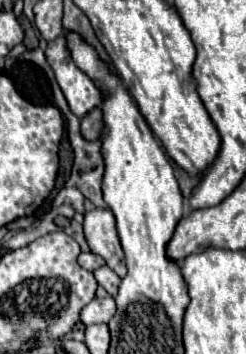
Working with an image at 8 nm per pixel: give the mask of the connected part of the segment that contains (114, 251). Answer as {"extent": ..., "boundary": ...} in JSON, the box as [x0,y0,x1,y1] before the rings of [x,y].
{"extent":[84,208,126,278],"boundary":[[[94,208],[84,214],[84,236],[94,254],[100,254],[104,262],[118,272],[120,278],[126,276],[124,252],[118,240],[116,222],[110,222],[108,208]]]}

